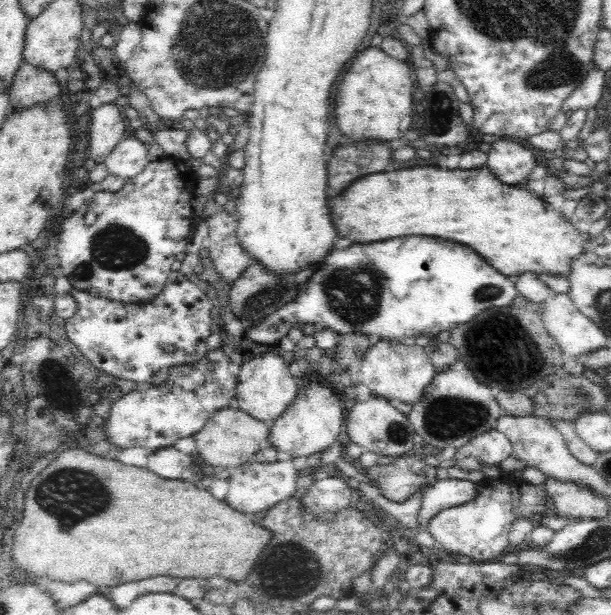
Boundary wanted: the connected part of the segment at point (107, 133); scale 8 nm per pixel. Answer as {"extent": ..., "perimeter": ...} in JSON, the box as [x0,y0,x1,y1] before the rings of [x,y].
{"extent":[89,104,127,164],"perimeter":[[[115,104],[94,109],[89,118],[89,157],[97,164],[104,163],[111,151],[124,139],[127,121]]]}

